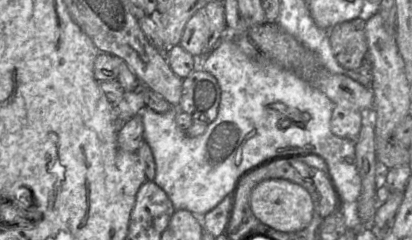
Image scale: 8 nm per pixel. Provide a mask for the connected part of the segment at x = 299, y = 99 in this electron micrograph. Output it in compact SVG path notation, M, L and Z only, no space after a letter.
M227 28L217 46L199 58L198 66L217 79L221 90L217 117L207 125L204 134L192 138L178 128L176 116L179 107L157 113L145 106L140 112L144 141L150 146L155 161L154 182L165 191L175 210L188 210L199 217L204 216L227 195L232 194L233 197L236 183L246 170L270 156L287 153L303 153L319 158L337 186L341 208L355 206L362 188L355 140L339 137L332 132L331 117L335 104L320 89L264 55L260 59L250 58L239 48Z

